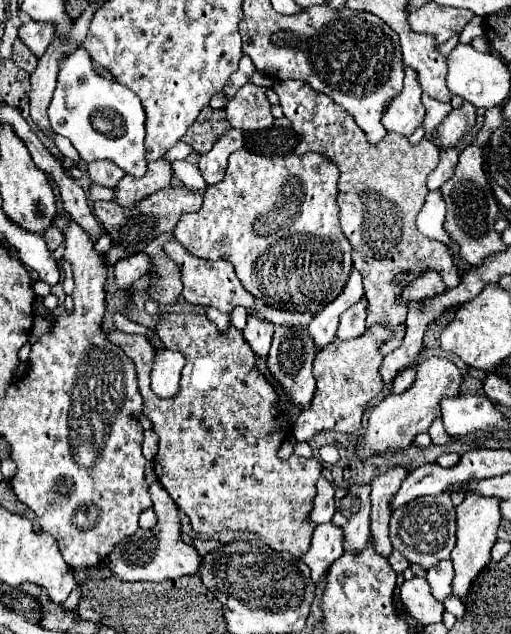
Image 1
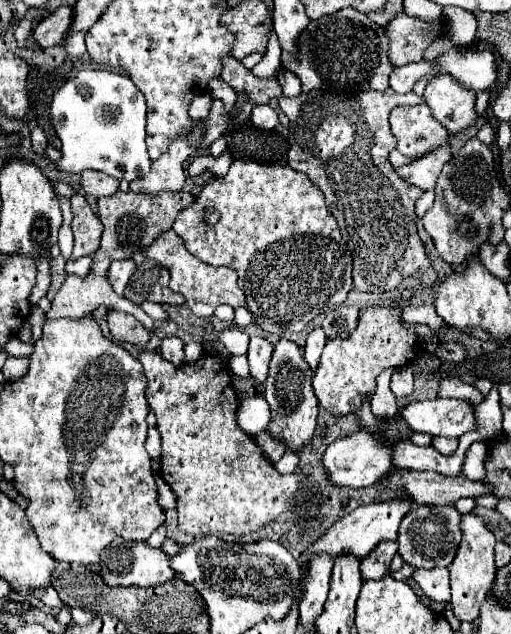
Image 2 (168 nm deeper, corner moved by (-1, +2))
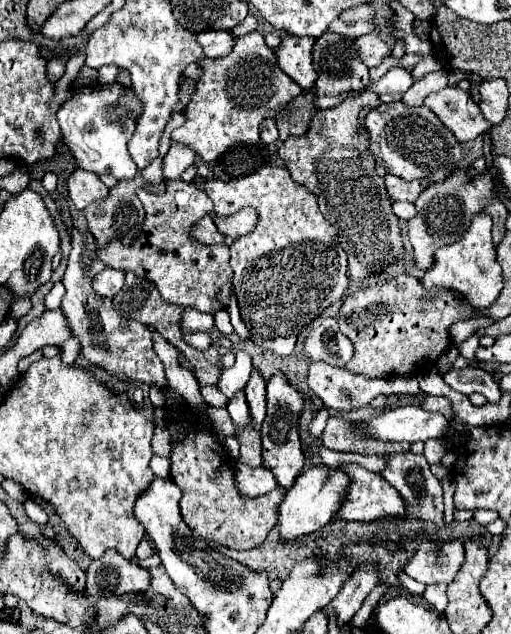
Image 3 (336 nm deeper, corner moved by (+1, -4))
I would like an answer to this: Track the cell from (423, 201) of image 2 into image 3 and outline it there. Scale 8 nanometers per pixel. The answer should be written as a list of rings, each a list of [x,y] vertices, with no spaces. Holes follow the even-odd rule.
[[[393,202],[393,214],[405,224],[409,218],[415,216],[415,208],[413,204],[407,204],[407,202]]]

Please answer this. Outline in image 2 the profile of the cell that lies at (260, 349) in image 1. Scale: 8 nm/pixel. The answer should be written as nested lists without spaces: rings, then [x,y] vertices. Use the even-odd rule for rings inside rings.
[[[251,336],[251,340],[249,340],[249,350],[247,350],[247,358],[249,358],[251,374],[253,374],[253,378],[255,378],[257,382],[265,382],[265,378],[267,378],[271,352],[273,352],[273,344],[271,344],[267,338]]]

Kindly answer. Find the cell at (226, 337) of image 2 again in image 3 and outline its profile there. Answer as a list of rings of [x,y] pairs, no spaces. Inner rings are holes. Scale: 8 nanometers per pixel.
[[[237,350],[235,352],[237,356],[237,362],[235,366],[231,368],[225,368],[223,374],[221,374],[221,380],[219,380],[219,390],[231,400],[239,390],[243,390],[249,382],[249,376],[251,376],[251,358],[247,352],[243,350]]]

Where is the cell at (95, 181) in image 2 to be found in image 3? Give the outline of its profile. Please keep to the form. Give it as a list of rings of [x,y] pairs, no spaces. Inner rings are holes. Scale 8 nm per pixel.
[[[77,168],[69,176],[67,190],[69,190],[69,198],[77,210],[83,210],[91,202],[105,198],[109,192],[109,188],[97,178],[97,174],[91,174],[81,168]]]

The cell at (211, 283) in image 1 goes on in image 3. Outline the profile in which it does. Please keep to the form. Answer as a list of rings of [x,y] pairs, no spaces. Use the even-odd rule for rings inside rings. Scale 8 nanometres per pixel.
[[[169,180],[167,182],[167,190],[165,194],[151,194],[149,190],[139,188],[137,196],[141,198],[141,202],[145,204],[145,230],[153,230],[153,240],[147,240],[145,234],[141,234],[137,238],[137,242],[133,242],[131,246],[123,246],[117,240],[111,240],[105,248],[97,246],[97,256],[115,270],[131,270],[137,276],[143,276],[147,280],[151,280],[155,284],[155,288],[159,290],[161,298],[169,304],[177,304],[183,308],[195,308],[199,312],[215,312],[215,310],[223,310],[229,306],[229,294],[231,294],[231,268],[229,268],[229,246],[201,246],[197,242],[191,240],[191,236],[187,236],[187,232],[191,230],[191,226],[207,216],[213,210],[213,202],[209,200],[209,196],[199,190],[195,184],[183,182],[183,180]]]

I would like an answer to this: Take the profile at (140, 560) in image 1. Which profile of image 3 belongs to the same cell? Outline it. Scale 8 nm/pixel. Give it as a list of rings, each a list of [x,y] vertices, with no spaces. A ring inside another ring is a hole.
[[[115,550],[93,560],[85,574],[89,596],[123,596],[143,592],[149,586],[147,570],[137,566],[133,560],[121,558]]]

